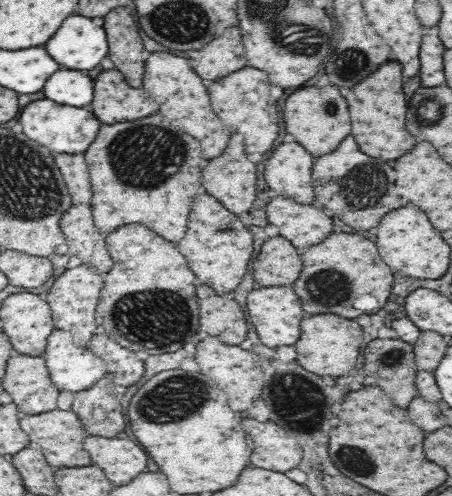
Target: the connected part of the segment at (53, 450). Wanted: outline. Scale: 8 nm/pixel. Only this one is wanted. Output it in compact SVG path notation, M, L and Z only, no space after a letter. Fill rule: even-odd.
M60 410L38 413L38 415L23 415L19 421L21 429L28 435L31 446L39 447L46 461L54 467L78 467L90 465L90 457L82 451L84 437L87 432L83 429L82 422L72 410Z

